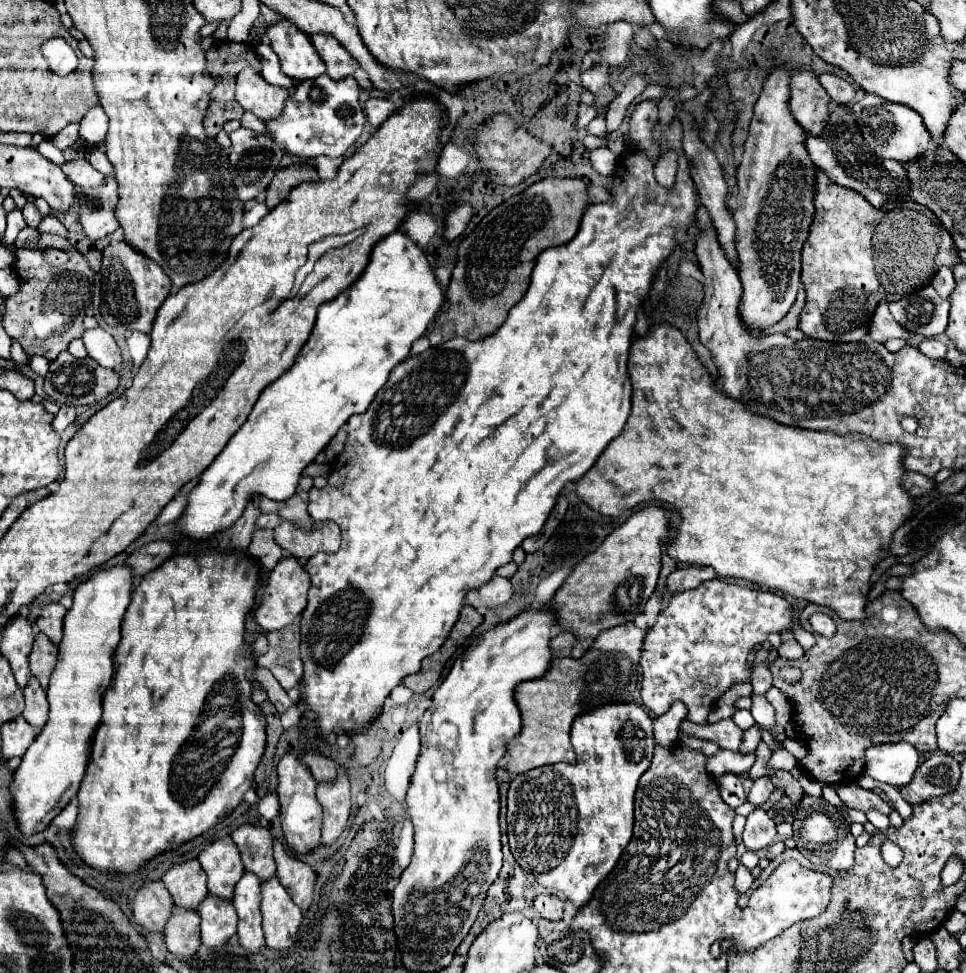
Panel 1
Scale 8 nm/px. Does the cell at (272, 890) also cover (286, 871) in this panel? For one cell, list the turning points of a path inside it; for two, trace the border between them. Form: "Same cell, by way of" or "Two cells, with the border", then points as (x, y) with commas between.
Two cells, with the border (276, 877), (285, 887), (293, 902), (305, 914)

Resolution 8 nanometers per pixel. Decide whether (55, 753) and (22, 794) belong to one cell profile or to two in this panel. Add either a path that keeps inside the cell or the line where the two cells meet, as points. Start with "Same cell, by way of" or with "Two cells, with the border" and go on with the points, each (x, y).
Same cell, by way of (37, 774)

